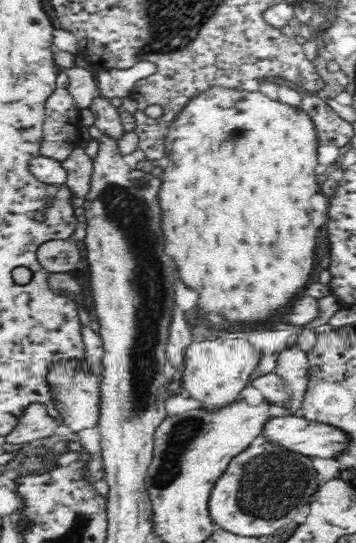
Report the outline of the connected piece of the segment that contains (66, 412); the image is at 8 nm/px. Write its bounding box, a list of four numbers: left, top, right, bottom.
[46,360,101,433]

